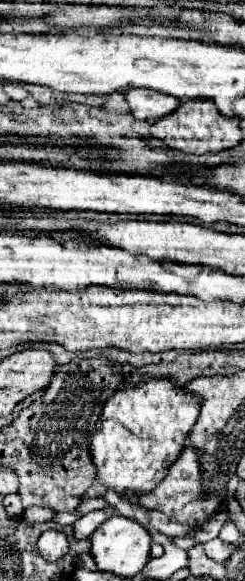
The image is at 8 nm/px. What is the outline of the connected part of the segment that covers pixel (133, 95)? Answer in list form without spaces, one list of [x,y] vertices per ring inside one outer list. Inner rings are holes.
[[[132,88],[124,96],[130,106],[132,118],[136,120],[150,120],[150,118],[166,116],[180,102],[178,98],[172,98],[168,94],[160,94],[156,90],[144,90],[144,88]]]

